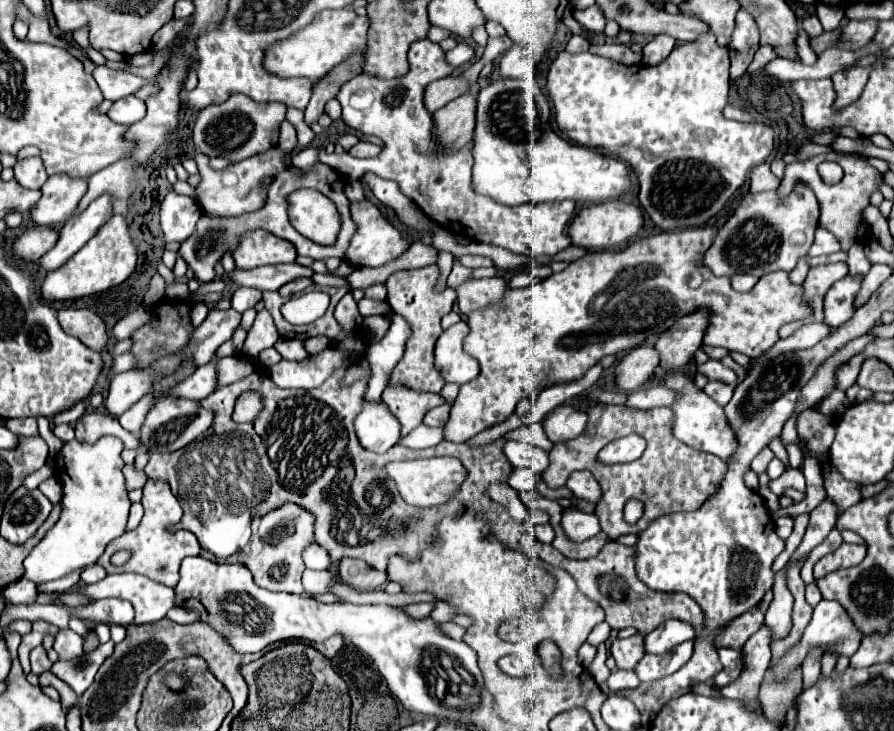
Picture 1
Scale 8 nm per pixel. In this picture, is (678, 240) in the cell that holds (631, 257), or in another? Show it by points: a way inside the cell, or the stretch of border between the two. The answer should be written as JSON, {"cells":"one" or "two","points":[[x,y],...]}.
{"cells":"one","points":[[656,257]]}

